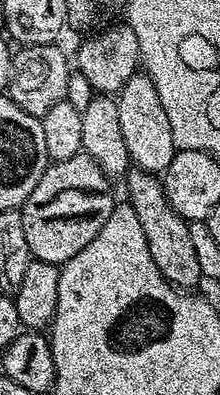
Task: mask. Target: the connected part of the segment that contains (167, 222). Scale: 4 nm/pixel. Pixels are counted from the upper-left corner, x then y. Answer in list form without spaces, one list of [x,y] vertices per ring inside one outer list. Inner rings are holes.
[[[131,168],[125,175],[126,182],[126,201],[133,208],[133,212],[137,212],[137,220],[141,220],[141,228],[145,232],[145,244],[149,244],[149,256],[153,256],[153,264],[157,264],[161,276],[165,276],[169,284],[178,286],[184,292],[198,287],[195,285],[200,284],[202,274],[196,249],[192,245],[190,223],[176,212],[173,204],[169,204],[162,181],[149,172]]]

